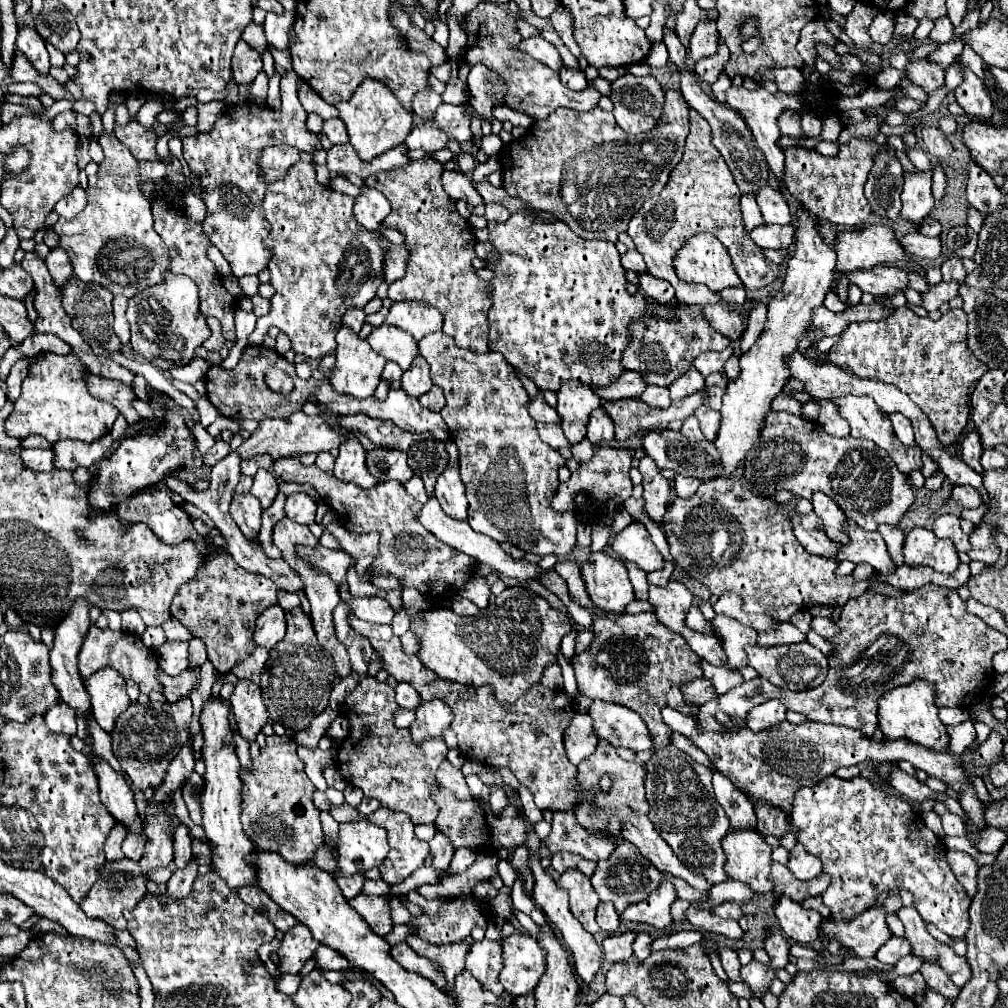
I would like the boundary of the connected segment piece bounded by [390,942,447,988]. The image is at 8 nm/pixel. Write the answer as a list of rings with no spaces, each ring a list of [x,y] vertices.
[[[405,942],[393,946],[390,950],[390,954],[405,970],[411,970],[411,972],[417,972],[417,974],[429,978],[435,986],[443,988],[443,986],[447,984],[447,982],[445,982],[445,976],[443,976],[443,972],[441,972],[441,968],[435,968],[431,960],[427,960],[427,958],[415,954]]]

